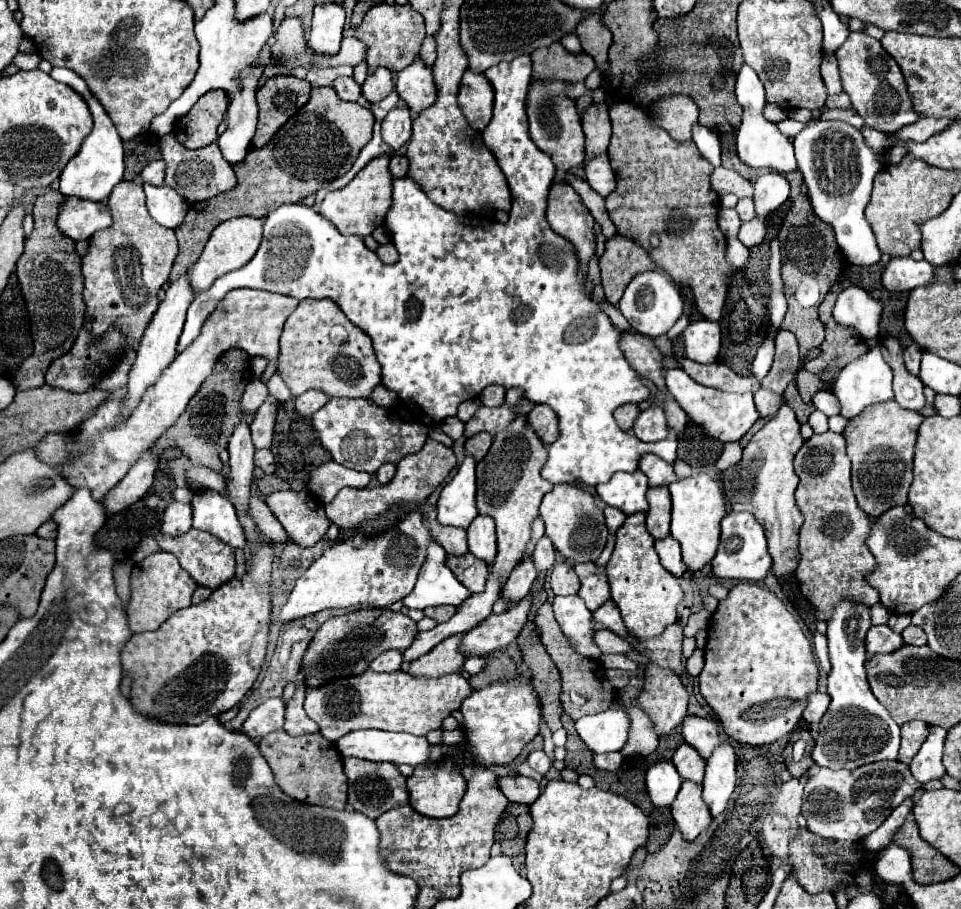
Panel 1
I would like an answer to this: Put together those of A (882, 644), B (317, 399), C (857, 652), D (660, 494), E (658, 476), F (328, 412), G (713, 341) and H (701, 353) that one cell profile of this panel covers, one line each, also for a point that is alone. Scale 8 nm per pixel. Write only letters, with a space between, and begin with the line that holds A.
A
B
C
D
E
F
G H

